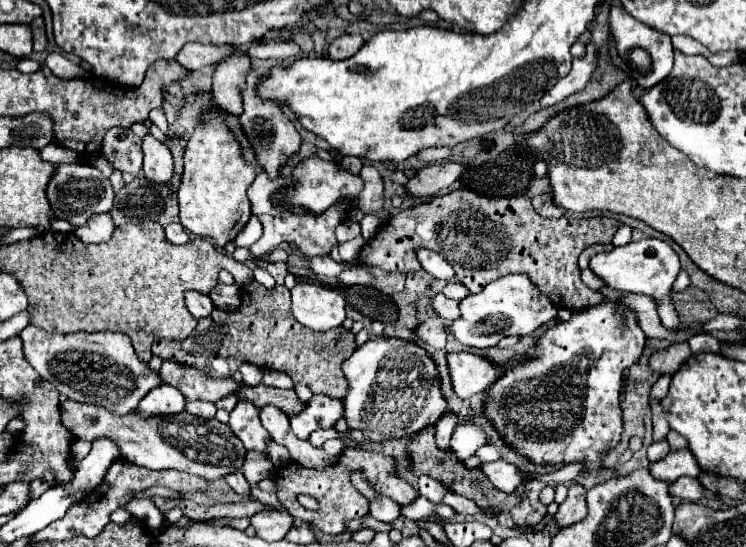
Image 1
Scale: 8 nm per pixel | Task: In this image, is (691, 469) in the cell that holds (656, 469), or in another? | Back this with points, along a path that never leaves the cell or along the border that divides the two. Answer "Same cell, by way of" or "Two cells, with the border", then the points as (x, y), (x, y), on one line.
Same cell, by way of (673, 471)

